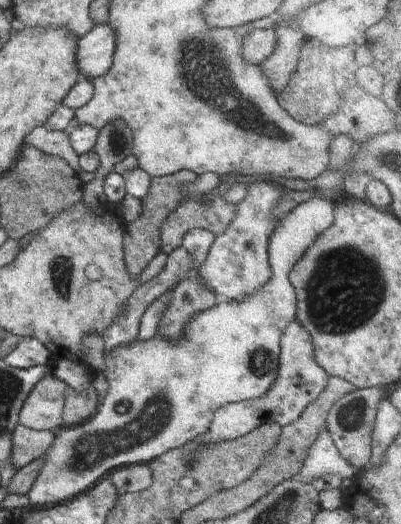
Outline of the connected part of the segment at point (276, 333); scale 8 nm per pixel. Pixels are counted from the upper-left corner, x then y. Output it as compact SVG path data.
M316 195L310 198L307 202L301 203L288 213L281 214L277 218L272 233L269 235L269 242L267 247L269 264L271 267L271 276L269 280L262 284L258 290L254 290L250 295L244 296L239 300L225 301L223 303L217 303L215 306L208 308L207 310L195 313L190 316L190 319L184 326L185 336L182 339L175 339L174 341L166 341L163 337L155 336L149 340L137 340L123 346L113 347L106 355L104 354L105 368L103 370L103 376L109 384L109 391L107 396L103 400L100 400L99 407L96 413L84 423L78 424L75 428L65 427L62 424L62 411L64 406L64 398L68 386L65 381L59 380L53 372L47 373L41 380L35 384L33 390L27 395L25 402L23 403L22 409L18 416L18 422L26 427L35 429L36 431L49 430L55 436L55 442L49 447L49 450L45 454L45 464L42 466L40 473L36 476L33 481L27 498L33 506L53 507L59 504L64 504L69 499L76 497L77 494L81 494L84 490L91 488L97 481L103 479L109 475L114 469L122 466L129 466L141 463L150 463L154 458L161 456L164 452L170 451L171 449L177 448L182 444L185 444L191 439L201 437L204 435L210 427L213 415L218 408L225 406L229 403L238 403L241 401L252 401L253 399L263 396L272 385L272 382L276 379L279 366L280 357L280 338L282 337L283 331L286 326L296 320L296 294L289 280L291 269L295 266L295 263L305 254L305 251L309 246L315 242L315 239L327 230L328 226L334 219L334 207L336 203Z

